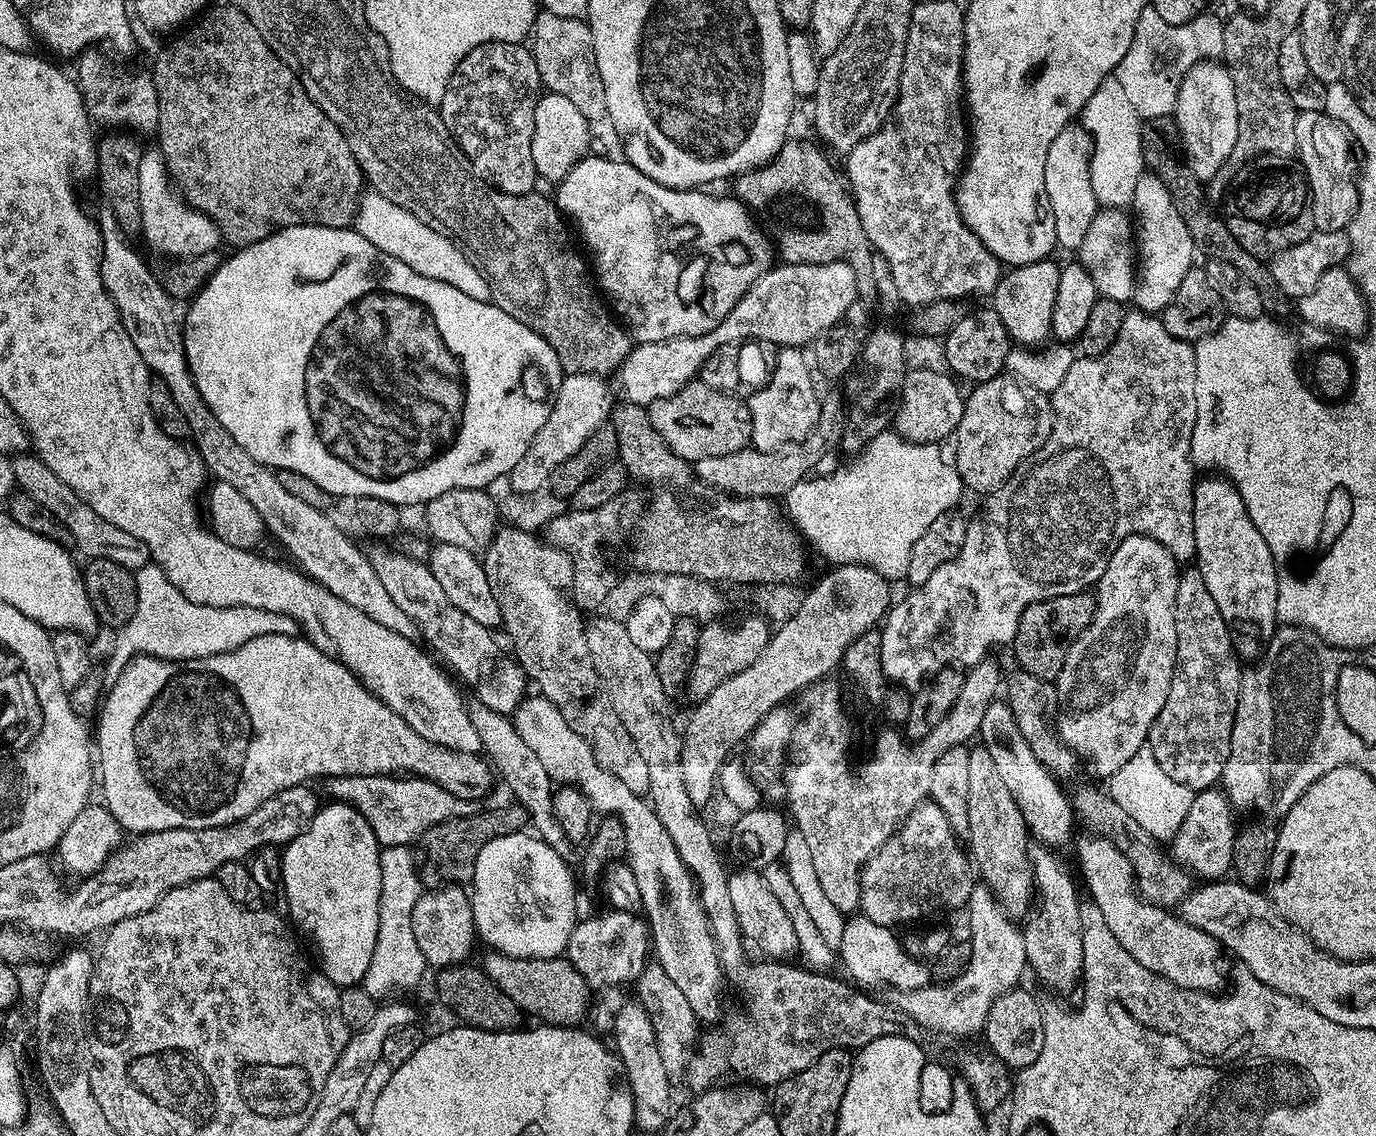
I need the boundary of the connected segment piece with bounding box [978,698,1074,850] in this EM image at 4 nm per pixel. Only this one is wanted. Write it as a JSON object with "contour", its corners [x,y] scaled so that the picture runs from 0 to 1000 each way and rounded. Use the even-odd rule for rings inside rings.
{"contour":[[[724,614],[717,621],[714,629],[711,651],[717,660],[719,660],[719,668],[722,670],[727,684],[731,688],[734,699],[737,699],[737,706],[740,706],[745,730],[752,739],[754,736],[757,744],[765,748],[770,748],[773,743],[778,744],[781,739],[781,716],[777,702],[775,697],[773,701],[773,695],[770,695],[771,688],[762,680],[760,674],[754,671],[754,667],[751,667],[749,653],[743,650],[743,643],[740,643],[740,636],[737,636],[737,629],[729,615]]]}

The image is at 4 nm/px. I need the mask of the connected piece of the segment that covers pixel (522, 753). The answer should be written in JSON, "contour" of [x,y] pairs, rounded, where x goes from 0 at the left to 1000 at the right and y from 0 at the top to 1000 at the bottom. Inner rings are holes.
{"contour":[[[348,618],[341,619],[340,628],[344,636],[344,643],[347,643],[351,665],[356,670],[363,686],[364,683],[367,692],[372,696],[371,703],[383,713],[389,735],[397,740],[409,757],[415,758],[417,740],[411,738],[411,732],[408,731],[408,727],[406,727],[406,720],[403,720],[401,712],[403,688],[400,681],[397,681],[391,664],[388,664],[388,660],[385,660],[382,653],[379,653],[379,646],[376,646],[374,636],[367,628],[356,625]]]}

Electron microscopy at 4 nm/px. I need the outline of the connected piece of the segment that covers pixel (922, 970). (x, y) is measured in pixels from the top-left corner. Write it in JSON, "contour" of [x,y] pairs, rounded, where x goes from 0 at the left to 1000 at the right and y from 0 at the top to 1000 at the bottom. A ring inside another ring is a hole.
{"contour":[[[626,805],[618,805],[613,813],[612,831],[609,837],[611,849],[613,849],[618,860],[628,870],[638,866],[645,866],[648,871],[661,873],[677,867],[677,853],[668,844],[657,837],[655,827],[645,816],[639,815]]]}

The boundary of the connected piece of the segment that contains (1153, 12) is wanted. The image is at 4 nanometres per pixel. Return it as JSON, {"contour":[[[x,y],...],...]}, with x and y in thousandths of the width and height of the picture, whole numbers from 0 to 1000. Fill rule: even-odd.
{"contour":[[[839,5],[833,6],[827,16],[824,37],[818,51],[811,59],[810,70],[815,72],[819,86],[829,107],[852,102],[856,90],[856,79],[863,63],[874,53],[884,53],[890,44],[889,17],[873,12],[861,21],[851,21]]]}

